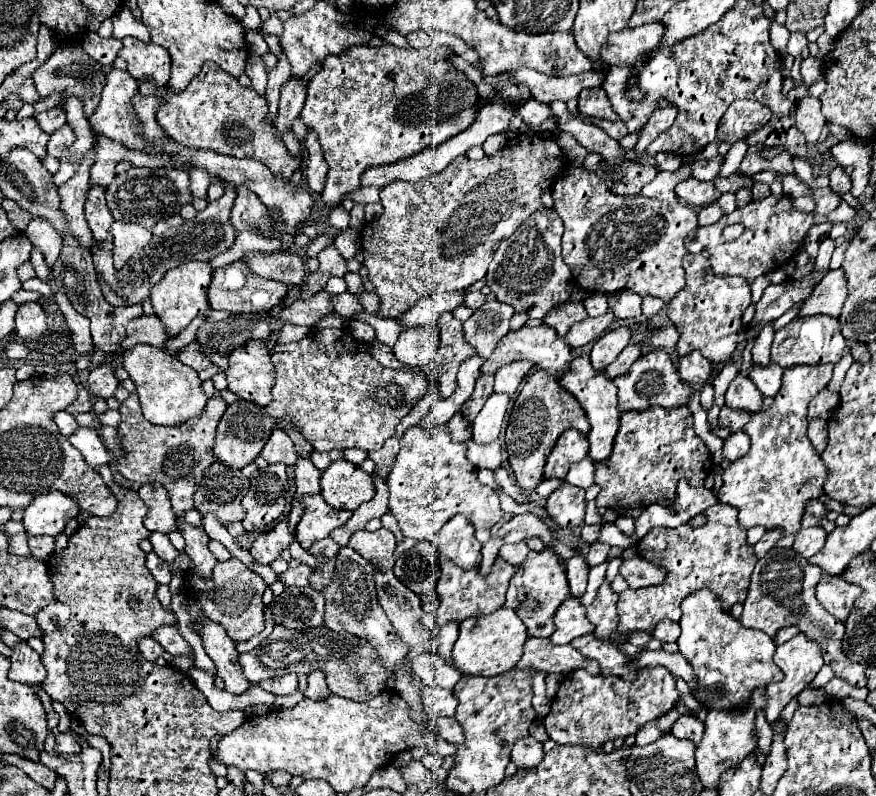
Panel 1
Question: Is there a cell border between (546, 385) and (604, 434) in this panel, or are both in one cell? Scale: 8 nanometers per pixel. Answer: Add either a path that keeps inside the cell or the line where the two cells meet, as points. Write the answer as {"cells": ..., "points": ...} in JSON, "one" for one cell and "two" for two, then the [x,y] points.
{"cells":"two","points":[[559,378],[559,383],[574,396],[585,412],[586,418],[590,423],[588,435]]}

